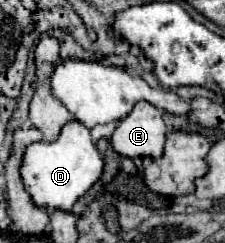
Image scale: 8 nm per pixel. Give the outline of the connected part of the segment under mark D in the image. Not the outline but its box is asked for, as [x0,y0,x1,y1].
[20,119,102,211]

